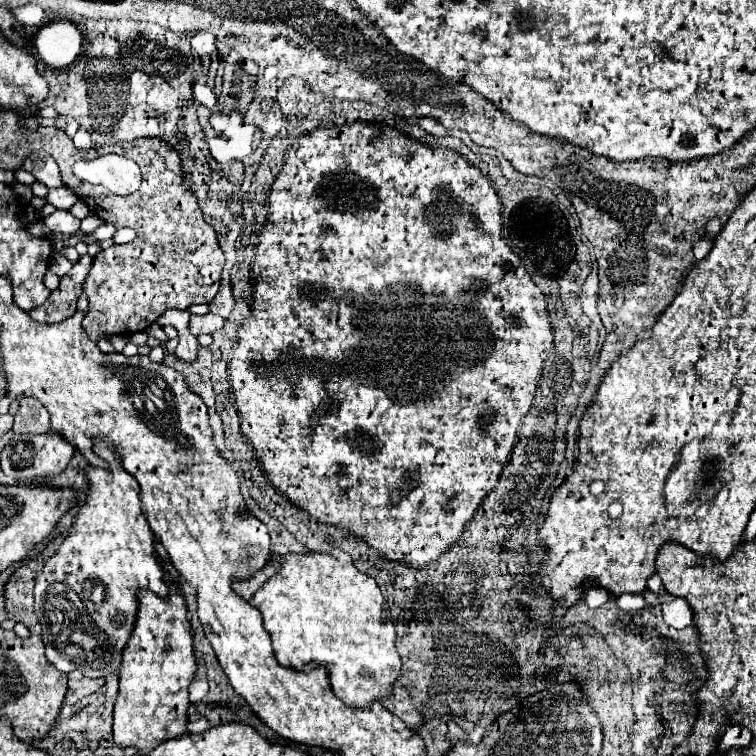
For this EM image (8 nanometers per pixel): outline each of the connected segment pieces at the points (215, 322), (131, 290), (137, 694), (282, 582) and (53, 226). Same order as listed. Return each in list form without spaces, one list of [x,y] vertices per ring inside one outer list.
[[[204,314],[204,316],[190,316],[190,322],[188,322],[188,330],[194,334],[194,336],[200,336],[200,334],[212,334],[216,330],[220,330],[224,326],[224,320],[216,314]]]
[[[132,140],[113,146],[113,153],[132,158],[140,167],[142,183],[140,188],[128,196],[108,196],[106,200],[92,200],[92,214],[102,218],[104,222],[114,224],[116,228],[128,226],[138,232],[132,244],[116,245],[101,251],[94,257],[88,280],[84,282],[84,292],[88,294],[90,306],[82,320],[82,328],[90,336],[90,340],[98,342],[100,338],[110,338],[114,334],[132,334],[144,332],[164,310],[178,308],[184,310],[190,304],[208,304],[220,286],[220,274],[224,266],[224,254],[218,246],[216,232],[210,224],[204,222],[202,210],[196,202],[196,196],[186,190],[182,178],[180,156],[174,148],[164,146],[164,142],[154,144],[148,140]]]
[[[164,570],[164,580],[168,584],[168,596],[156,596],[144,588],[138,590],[138,616],[128,644],[122,650],[122,666],[118,670],[118,698],[114,704],[114,742],[120,746],[132,746],[138,754],[148,754],[158,746],[158,740],[180,738],[186,734],[188,724],[188,686],[196,674],[196,658],[192,652],[192,626],[188,620],[188,608],[184,592],[176,578],[168,570]]]
[[[340,548],[330,552],[306,552],[274,556],[258,570],[250,580],[234,580],[232,588],[262,612],[264,628],[272,638],[274,656],[280,666],[310,672],[314,668],[326,668],[334,694],[346,704],[364,706],[372,700],[390,696],[392,684],[400,676],[402,660],[396,652],[396,630],[390,620],[388,604],[374,578],[362,574],[352,558]]]
[[[56,210],[54,214],[44,218],[44,224],[50,228],[50,232],[58,232],[58,234],[74,234],[80,228],[80,222],[64,210]]]

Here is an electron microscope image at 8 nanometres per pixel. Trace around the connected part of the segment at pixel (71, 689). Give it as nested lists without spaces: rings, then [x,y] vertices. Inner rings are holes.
[[[68,674],[68,692],[66,692],[66,698],[64,698],[64,704],[76,704],[80,702],[84,696],[100,690],[104,686],[104,678],[98,678],[98,680],[90,680],[86,676],[80,676],[80,674]]]

